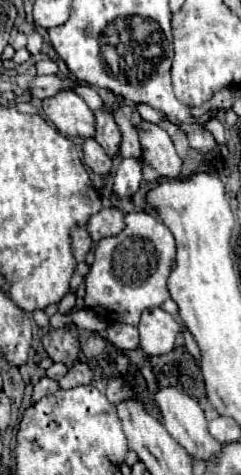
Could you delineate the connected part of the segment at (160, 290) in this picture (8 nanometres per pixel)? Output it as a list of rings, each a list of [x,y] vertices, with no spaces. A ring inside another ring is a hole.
[[[129,212],[125,214],[125,228],[113,236],[103,238],[95,246],[95,262],[85,276],[85,306],[87,308],[119,308],[121,320],[137,326],[137,320],[145,308],[161,306],[169,298],[167,276],[173,266],[175,240],[169,228],[161,224],[149,212]],[[123,292],[119,302],[117,294]]]

